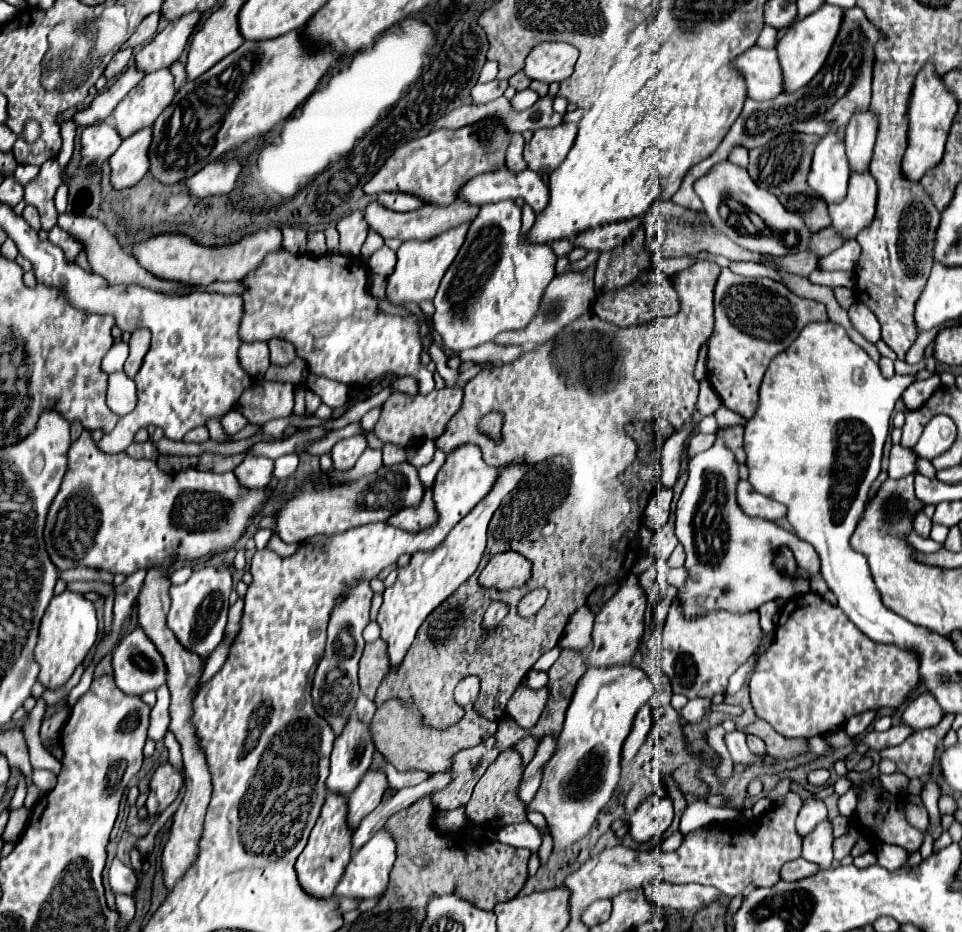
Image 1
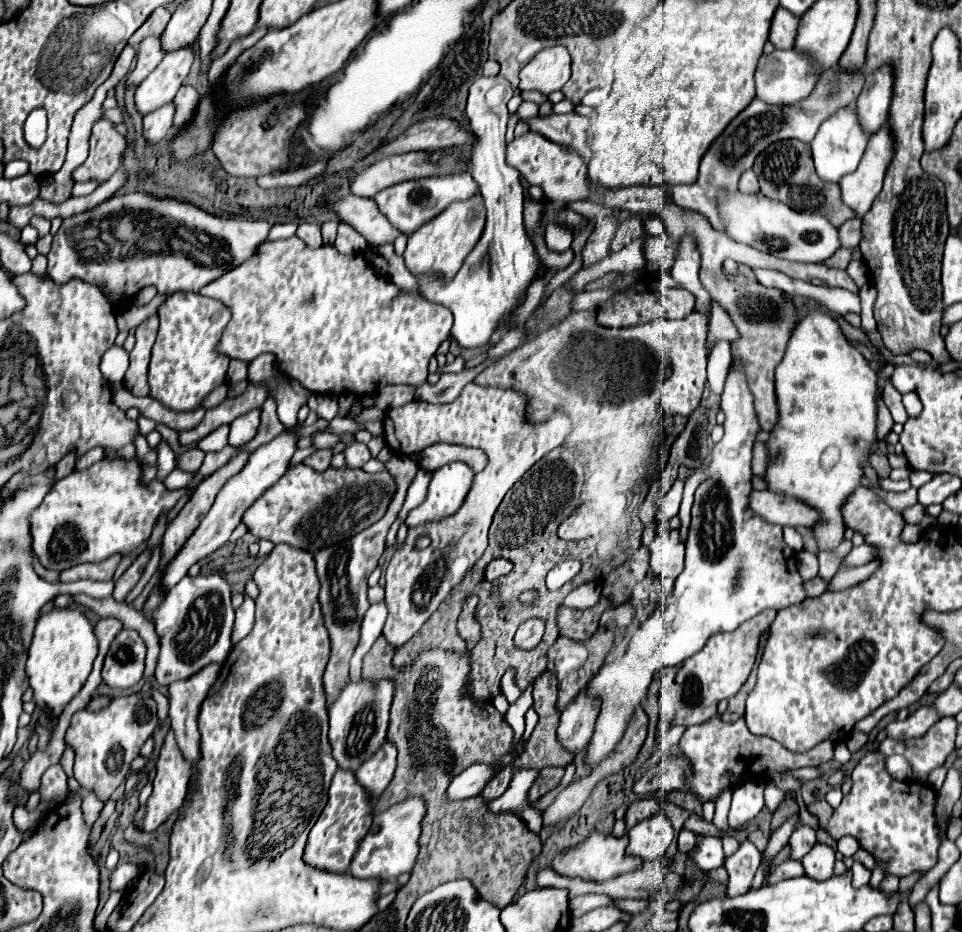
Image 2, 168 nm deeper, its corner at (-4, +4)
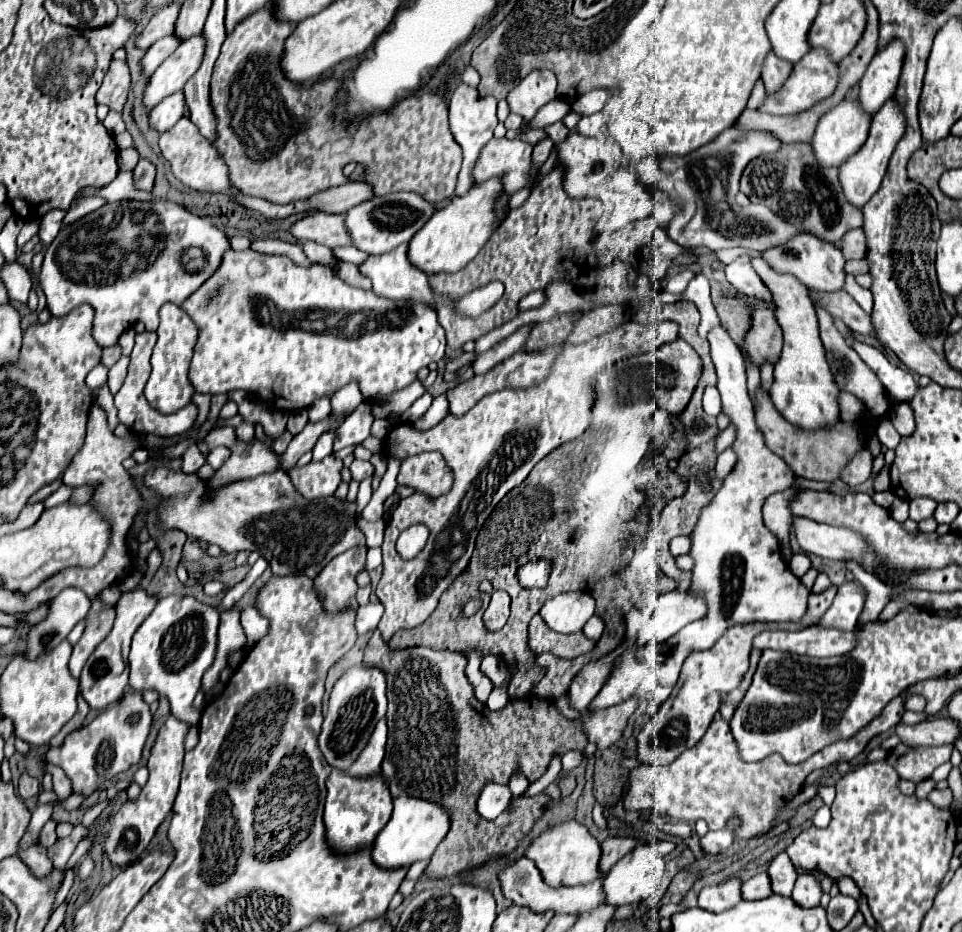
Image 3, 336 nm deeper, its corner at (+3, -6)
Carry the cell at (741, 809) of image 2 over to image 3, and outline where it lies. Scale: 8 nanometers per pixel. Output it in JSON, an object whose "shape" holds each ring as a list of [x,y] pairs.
{"shape":[[[731,816],[729,822],[727,822],[721,830],[717,830],[717,832],[707,832],[707,834],[701,838],[703,850],[709,852],[709,854],[725,852],[725,850],[733,844],[739,826],[741,826],[741,818],[739,818],[739,816]]]}

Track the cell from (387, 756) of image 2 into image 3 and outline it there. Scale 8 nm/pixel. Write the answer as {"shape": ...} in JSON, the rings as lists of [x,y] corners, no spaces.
{"shape":[[[379,720],[375,726],[375,732],[361,752],[361,756],[355,760],[355,764],[347,770],[353,778],[371,778],[381,774],[381,762],[385,756],[385,740],[387,740],[387,724],[385,720]]]}

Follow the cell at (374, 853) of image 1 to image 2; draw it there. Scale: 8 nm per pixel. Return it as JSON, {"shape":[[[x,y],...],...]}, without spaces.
{"shape":[[[422,798],[402,800],[390,806],[388,810],[376,814],[370,832],[362,840],[350,864],[350,872],[356,878],[382,878],[382,880],[396,880],[402,872],[410,872],[420,852],[418,840],[422,834],[424,814],[426,814],[426,804]]]}

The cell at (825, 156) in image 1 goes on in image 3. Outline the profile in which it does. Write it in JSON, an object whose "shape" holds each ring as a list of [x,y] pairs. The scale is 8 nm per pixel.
{"shape":[[[843,100],[833,110],[829,110],[819,120],[813,140],[811,140],[811,148],[817,158],[817,164],[823,168],[833,168],[833,166],[839,168],[841,162],[845,162],[845,158],[851,158],[853,154],[857,154],[857,150],[861,150],[861,146],[865,144],[867,134],[869,134],[869,124],[871,124],[871,116],[861,110],[857,100],[855,102]]]}

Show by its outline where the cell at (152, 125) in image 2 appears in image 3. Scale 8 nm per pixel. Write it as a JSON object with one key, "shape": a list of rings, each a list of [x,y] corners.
{"shape":[[[175,92],[173,96],[167,96],[163,102],[159,102],[149,112],[149,124],[151,124],[153,130],[157,130],[159,134],[163,134],[181,116],[183,116],[183,92]]]}

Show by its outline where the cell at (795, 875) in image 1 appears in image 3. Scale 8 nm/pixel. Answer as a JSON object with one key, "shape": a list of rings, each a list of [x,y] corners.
{"shape":[[[763,872],[763,874],[757,874],[751,880],[743,882],[741,894],[743,894],[745,900],[761,900],[761,898],[767,898],[771,894],[769,876]]]}

